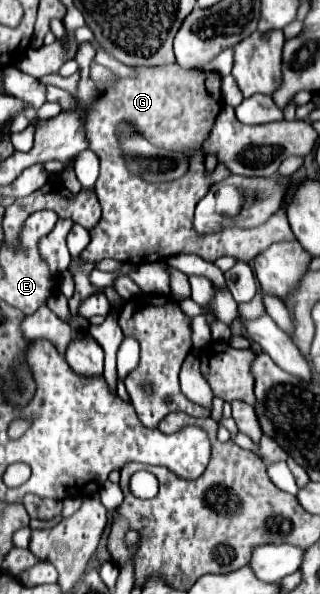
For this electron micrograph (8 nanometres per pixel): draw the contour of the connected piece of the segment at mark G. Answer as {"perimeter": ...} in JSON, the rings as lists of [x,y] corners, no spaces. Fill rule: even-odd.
{"perimeter":[[[177,63],[169,67],[143,67],[133,79],[121,79],[117,91],[109,91],[87,113],[87,135],[91,151],[101,161],[101,173],[95,183],[97,199],[103,207],[101,221],[93,227],[91,243],[81,251],[85,261],[115,259],[119,263],[153,263],[179,253],[195,253],[205,261],[229,255],[239,263],[249,263],[255,255],[265,251],[275,241],[295,239],[289,229],[285,207],[269,223],[255,229],[229,229],[217,235],[197,235],[193,231],[193,209],[197,201],[209,191],[213,183],[225,179],[229,171],[217,165],[211,177],[205,175],[203,155],[199,151],[213,119],[221,111],[221,77],[217,73],[201,73],[195,69],[181,69]],[[119,123],[129,123],[151,145],[167,151],[189,149],[193,159],[185,177],[171,183],[148,183],[140,175],[127,171],[119,143]]]}

